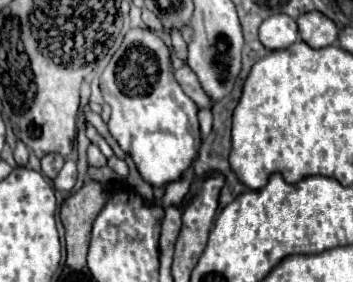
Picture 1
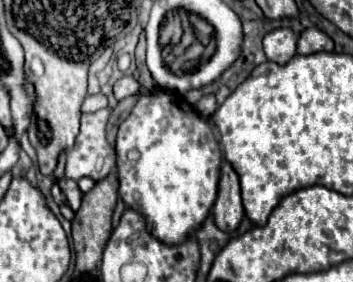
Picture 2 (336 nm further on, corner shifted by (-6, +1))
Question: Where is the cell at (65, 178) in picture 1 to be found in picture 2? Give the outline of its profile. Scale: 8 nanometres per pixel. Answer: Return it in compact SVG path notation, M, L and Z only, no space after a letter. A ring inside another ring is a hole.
M100 109L96 113L84 113L82 115L76 145L66 155L66 177L68 179L78 181L80 177L90 177L94 181L102 181L116 167L116 151L106 141L108 117L110 117L110 109Z

